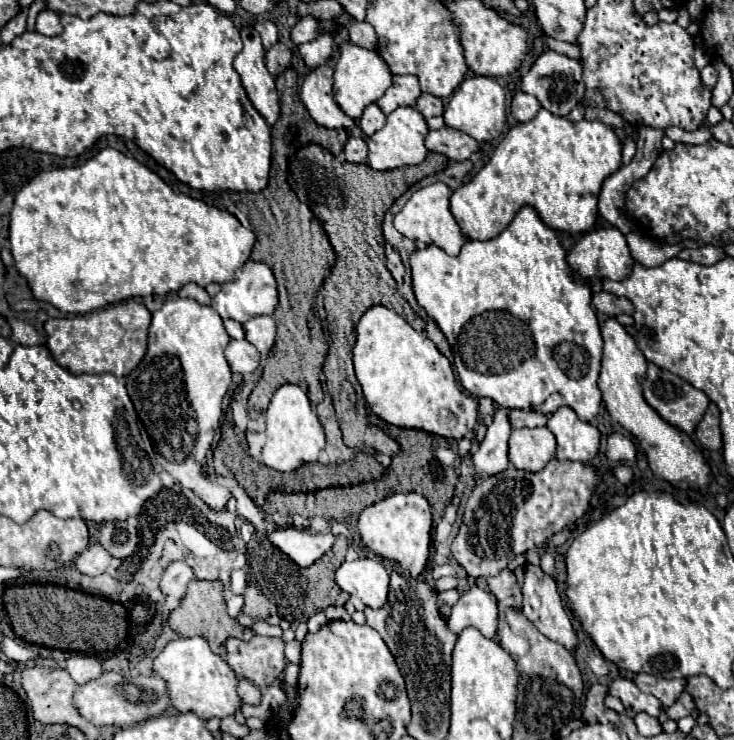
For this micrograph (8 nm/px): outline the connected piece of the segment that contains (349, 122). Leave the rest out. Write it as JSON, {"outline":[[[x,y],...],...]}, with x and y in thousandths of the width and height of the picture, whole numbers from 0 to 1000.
{"outline":[[[448,86],[426,92],[410,114],[410,138],[416,141],[424,159],[443,173],[473,173],[484,170],[484,162],[470,157],[454,135],[454,92]]]}

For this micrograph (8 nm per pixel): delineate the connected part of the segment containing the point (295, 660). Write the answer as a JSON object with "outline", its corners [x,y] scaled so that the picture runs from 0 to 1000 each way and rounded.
{"outline":[[[396,865],[388,870],[388,886],[396,897],[407,897],[410,895],[410,868]]]}

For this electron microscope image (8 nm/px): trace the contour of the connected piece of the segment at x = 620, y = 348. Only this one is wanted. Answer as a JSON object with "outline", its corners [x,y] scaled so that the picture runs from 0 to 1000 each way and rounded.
{"outline":[[[830,430],[822,438],[819,454],[824,468],[822,468],[822,486],[819,486],[819,505],[816,505],[816,527],[822,532],[822,543],[827,549],[830,562],[868,592],[892,646],[906,649],[920,659],[939,657],[939,662],[952,662],[966,657],[969,632],[958,619],[955,605],[941,595],[939,586],[909,573],[879,543],[873,516],[881,505],[881,486],[876,476],[868,470],[865,459],[851,449],[851,443],[838,430]]]}

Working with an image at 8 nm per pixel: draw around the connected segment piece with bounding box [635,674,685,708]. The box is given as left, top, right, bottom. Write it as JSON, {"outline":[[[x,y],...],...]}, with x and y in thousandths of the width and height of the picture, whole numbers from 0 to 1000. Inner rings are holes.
{"outline":[[[868,911],[865,924],[871,924],[871,930],[876,930],[876,935],[887,935],[892,943],[898,943],[903,957],[917,954],[922,949],[922,943],[928,941],[928,935],[933,932],[931,916],[928,919],[925,916],[906,919],[906,916],[895,916],[887,911]]]}

